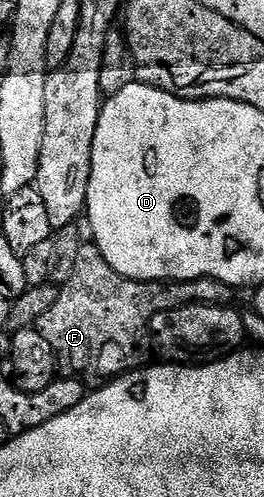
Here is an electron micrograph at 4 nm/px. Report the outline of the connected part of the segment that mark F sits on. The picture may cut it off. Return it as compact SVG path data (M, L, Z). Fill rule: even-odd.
M83 245L76 256L72 277L58 287L56 305L52 305L52 309L40 317L36 329L44 341L52 345L56 371L61 378L98 385L126 375L129 371L137 371L147 362L146 351L148 355L148 344L152 339L150 326L161 311L175 311L190 303L229 307L232 303L230 295L232 288L215 279L129 279L116 273L116 269L104 261L98 247Z

